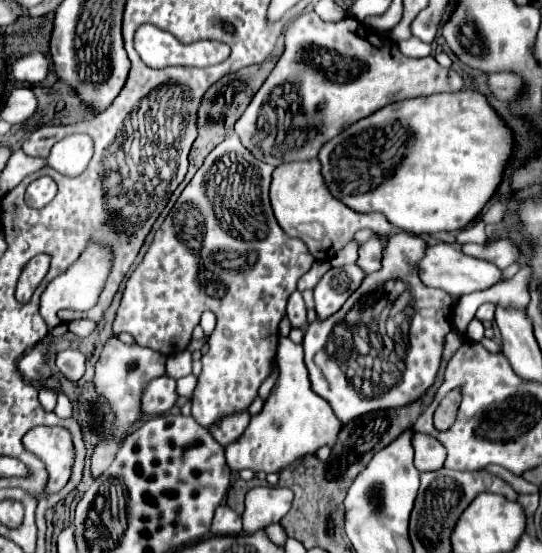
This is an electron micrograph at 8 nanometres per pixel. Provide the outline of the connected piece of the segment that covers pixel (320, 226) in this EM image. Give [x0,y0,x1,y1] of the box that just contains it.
[271,159,393,261]

